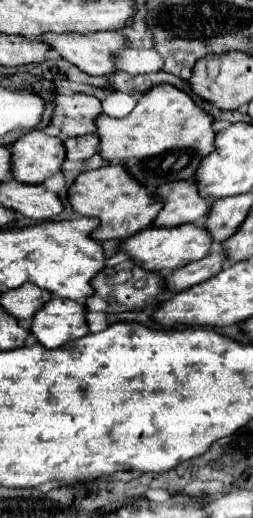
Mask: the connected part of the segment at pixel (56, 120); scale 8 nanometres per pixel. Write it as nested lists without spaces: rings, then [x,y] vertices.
[[[88,94],[54,96],[54,114],[50,124],[60,128],[64,136],[82,136],[96,130],[96,116],[102,114],[102,104],[98,98]]]

